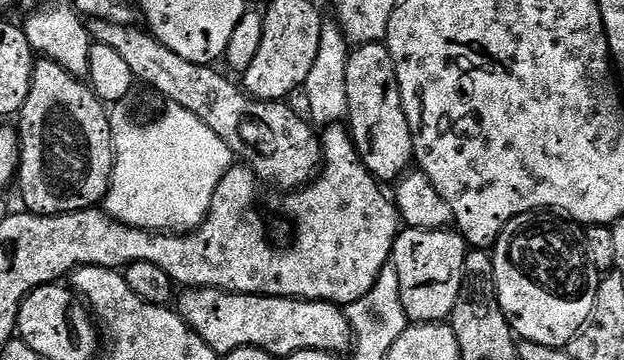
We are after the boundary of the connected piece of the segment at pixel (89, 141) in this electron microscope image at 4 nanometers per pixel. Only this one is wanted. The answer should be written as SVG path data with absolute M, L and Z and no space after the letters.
M40 58L35 65L33 81L29 89L29 97L25 97L25 105L17 116L17 130L19 133L19 173L17 176L17 188L23 194L23 203L32 215L68 215L74 211L87 211L91 207L99 207L106 200L107 191L111 187L111 174L115 172L115 136L111 129L111 115L108 108L95 96L94 91L84 80L73 77L61 65L57 65L51 59Z

